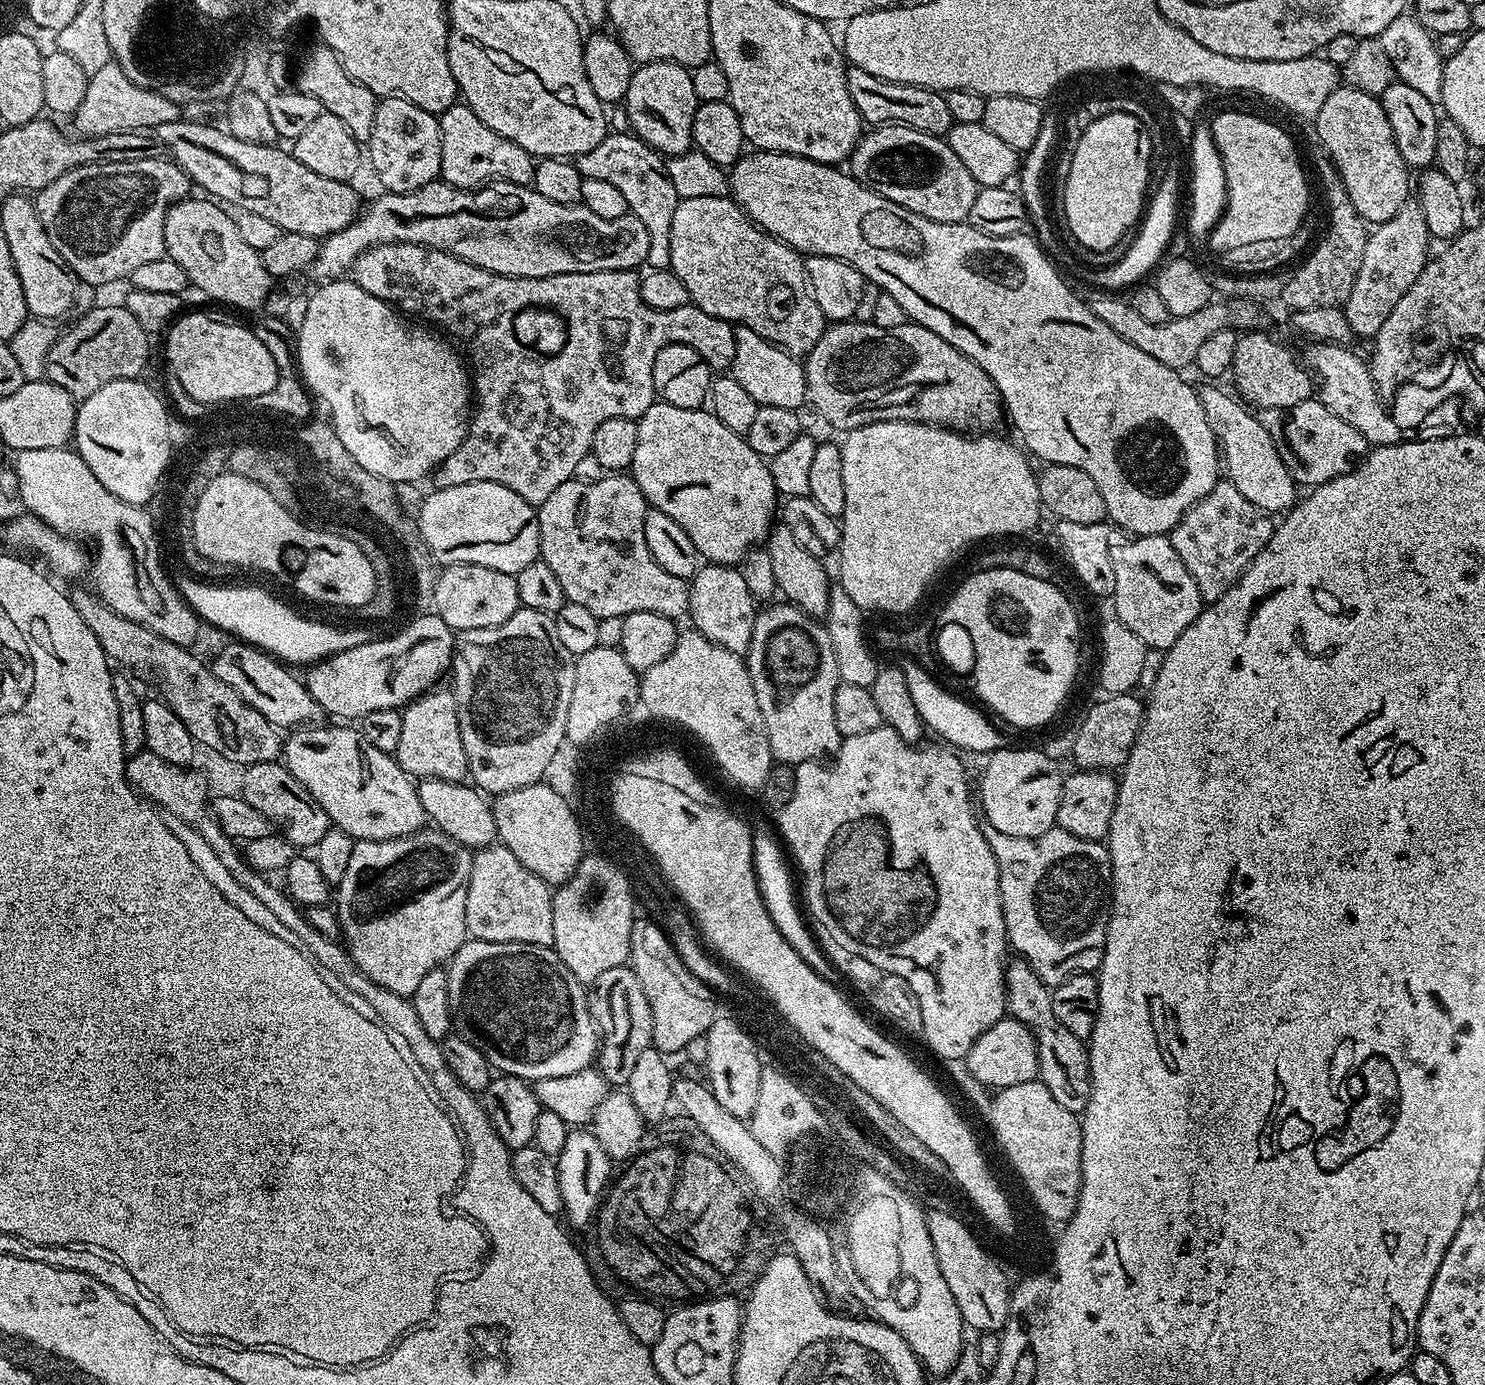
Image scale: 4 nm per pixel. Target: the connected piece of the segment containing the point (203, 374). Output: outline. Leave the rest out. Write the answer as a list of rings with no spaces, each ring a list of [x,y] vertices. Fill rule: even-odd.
[[[192,312],[189,316],[183,316],[181,315],[166,332],[166,337],[168,336],[169,364],[167,367],[178,376],[178,380],[182,382],[182,387],[186,390],[186,394],[190,398],[194,398],[204,404],[225,405],[233,401],[252,401],[256,396],[268,394],[274,388],[274,384],[278,382],[278,378],[280,377],[280,371],[276,365],[276,354],[270,350],[266,350],[266,346],[262,346],[262,338],[258,338],[251,327],[248,329],[244,324],[231,324],[228,320],[219,320],[216,316],[207,316],[204,312]]]

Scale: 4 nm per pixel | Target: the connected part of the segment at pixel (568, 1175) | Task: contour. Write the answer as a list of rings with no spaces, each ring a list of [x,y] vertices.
[[[576,1126],[569,1131],[566,1146],[559,1156],[555,1157],[555,1161],[558,1188],[564,1203],[563,1215],[568,1215],[569,1225],[572,1223],[576,1228],[586,1227],[587,1229],[593,1223],[602,1203],[602,1197],[609,1187],[610,1177],[613,1175],[613,1161],[608,1159],[606,1150],[602,1150],[602,1142],[598,1142],[596,1135],[584,1126]]]

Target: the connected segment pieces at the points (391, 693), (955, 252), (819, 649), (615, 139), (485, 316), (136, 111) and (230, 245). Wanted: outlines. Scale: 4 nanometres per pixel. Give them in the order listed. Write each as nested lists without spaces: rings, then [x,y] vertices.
[[[438,615],[417,616],[420,617],[410,621],[401,632],[381,640],[370,638],[362,646],[316,661],[305,671],[308,673],[303,673],[304,684],[321,713],[356,722],[374,710],[403,709],[441,683],[440,675],[452,666],[454,630]]]
[[[749,151],[741,155],[740,159],[730,168],[730,196],[737,206],[752,219],[763,232],[768,232],[776,239],[789,244],[801,254],[813,256],[829,256],[842,258],[842,262],[850,262],[854,270],[858,270],[869,284],[876,284],[880,291],[895,298],[898,306],[902,306],[905,317],[911,323],[926,326],[926,330],[934,330],[938,338],[950,342],[950,346],[957,348],[963,356],[968,356],[973,362],[991,378],[999,392],[1003,411],[1012,419],[1018,435],[1024,439],[1023,447],[1033,457],[1034,455],[1044,464],[1061,464],[1062,466],[1078,466],[1090,478],[1094,478],[1098,490],[1102,490],[1102,502],[1106,502],[1107,519],[1117,529],[1125,528],[1125,533],[1133,537],[1163,536],[1171,533],[1173,526],[1184,517],[1184,512],[1194,506],[1210,490],[1214,490],[1217,480],[1222,476],[1222,453],[1210,422],[1206,418],[1206,410],[1202,410],[1199,391],[1191,388],[1183,380],[1181,373],[1170,366],[1162,366],[1158,358],[1150,358],[1138,350],[1138,346],[1130,346],[1126,338],[1118,338],[1102,318],[1094,318],[1087,303],[1072,293],[1072,288],[1060,277],[1061,269],[1050,259],[1047,251],[1031,235],[1019,236],[991,236],[982,234],[982,230],[972,227],[965,222],[962,224],[943,224],[934,222],[930,218],[922,218],[878,194],[874,190],[865,188],[859,180],[839,167],[807,160],[801,156],[791,156],[785,152]]]
[[[769,603],[757,611],[754,634],[750,634],[750,646],[746,653],[750,682],[754,686],[754,698],[758,698],[758,710],[762,710],[762,722],[766,722],[773,761],[780,763],[781,760],[784,764],[795,766],[835,757],[842,737],[838,722],[834,722],[834,694],[842,681],[830,634],[817,617],[806,615],[793,604],[776,603]]]
[[[612,130],[594,150],[575,157],[575,166],[585,180],[599,178],[610,182],[626,198],[631,215],[637,216],[650,234],[650,250],[646,261],[649,269],[666,268],[670,262],[670,226],[674,223],[674,210],[680,204],[680,195],[670,182],[665,157],[653,150],[645,140],[639,140],[631,131]]]
[[[379,244],[366,250],[357,258],[356,263],[350,269],[350,276],[358,286],[362,286],[362,290],[366,290],[366,294],[374,294],[374,298],[382,298],[382,302],[391,304],[397,312],[405,317],[415,318],[417,321],[427,322],[429,325],[437,324],[437,326],[432,326],[451,337],[466,353],[466,360],[470,365],[470,384],[474,389],[474,411],[471,413],[468,433],[462,446],[458,446],[458,450],[454,450],[454,454],[450,454],[450,458],[443,460],[434,473],[436,488],[466,486],[470,482],[498,482],[498,486],[506,486],[506,490],[514,490],[514,494],[518,494],[518,498],[522,498],[526,503],[538,506],[542,502],[546,502],[546,498],[550,498],[550,494],[554,494],[554,490],[558,490],[558,486],[562,486],[562,482],[571,480],[577,475],[576,467],[584,459],[586,461],[589,459],[594,442],[594,430],[598,430],[598,426],[602,426],[602,422],[606,422],[606,418],[636,420],[654,403],[657,399],[654,378],[652,377],[654,358],[658,358],[658,350],[662,350],[662,346],[670,346],[671,344],[690,346],[694,350],[698,350],[700,357],[713,370],[731,369],[734,362],[733,325],[722,318],[714,318],[710,314],[706,314],[706,310],[697,308],[691,302],[686,306],[678,306],[678,310],[654,310],[650,306],[646,306],[640,293],[640,276],[632,270],[627,272],[575,272],[574,274],[558,274],[546,278],[522,278],[521,276],[494,274],[490,270],[479,268],[458,258],[453,252],[427,248],[425,244]]]
[[[110,62],[102,66],[102,70],[89,75],[86,98],[82,98],[82,106],[78,106],[74,113],[74,121],[75,131],[81,137],[91,138],[119,132],[154,130],[166,122],[181,119],[181,116],[181,105],[168,101],[159,91],[138,87],[126,76],[119,62]]]
[[[208,198],[192,199],[178,200],[168,209],[164,227],[166,255],[186,270],[189,285],[205,292],[210,299],[232,308],[262,307],[274,284],[274,278],[264,265],[263,255],[256,252],[254,246],[242,242],[242,234],[238,234],[233,213],[228,213],[231,211],[227,207]]]

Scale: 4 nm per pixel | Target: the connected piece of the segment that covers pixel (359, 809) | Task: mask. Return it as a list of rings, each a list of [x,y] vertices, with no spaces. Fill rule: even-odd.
[[[332,722],[329,728],[316,727],[320,726],[297,727],[289,735],[293,736],[284,740],[282,760],[288,772],[294,774],[294,778],[298,778],[306,790],[310,790],[314,802],[326,810],[329,821],[335,827],[350,834],[355,841],[393,840],[409,836],[411,832],[419,832],[425,827],[426,817],[417,781],[400,769],[400,763],[393,753],[370,746],[359,727],[345,726],[340,722]]]

